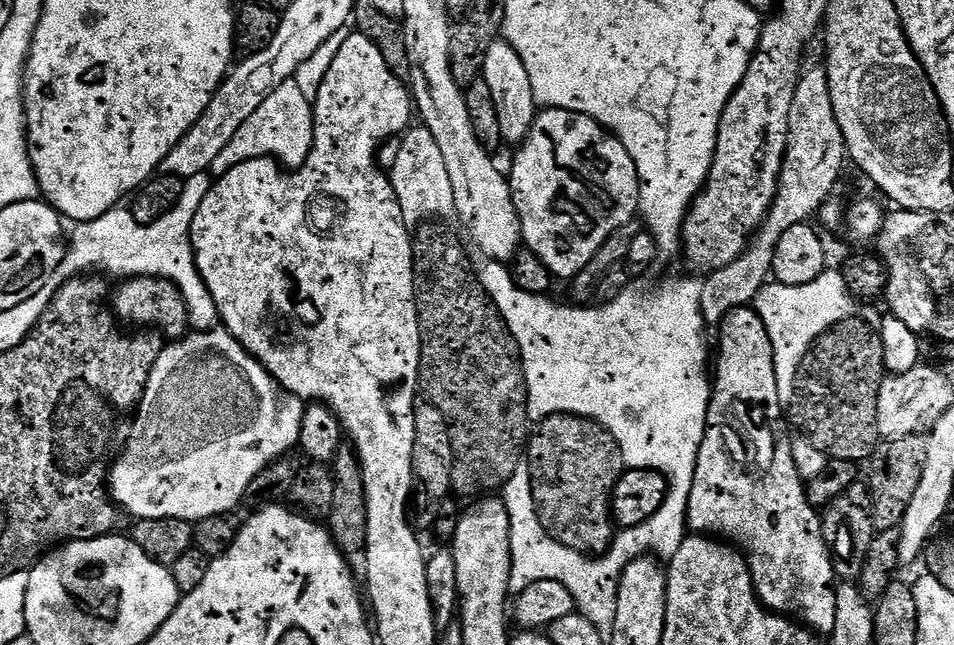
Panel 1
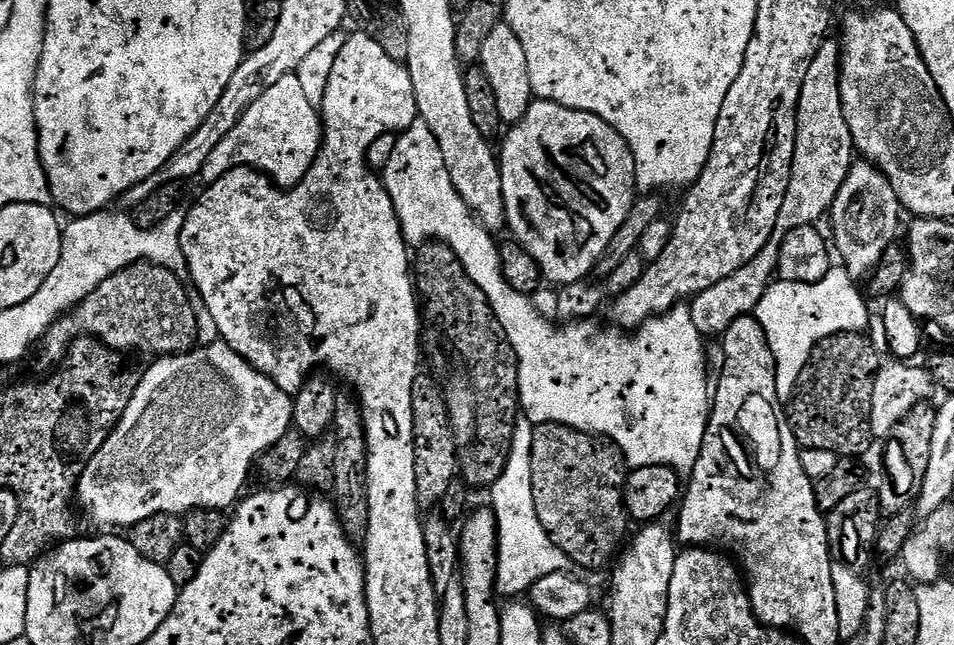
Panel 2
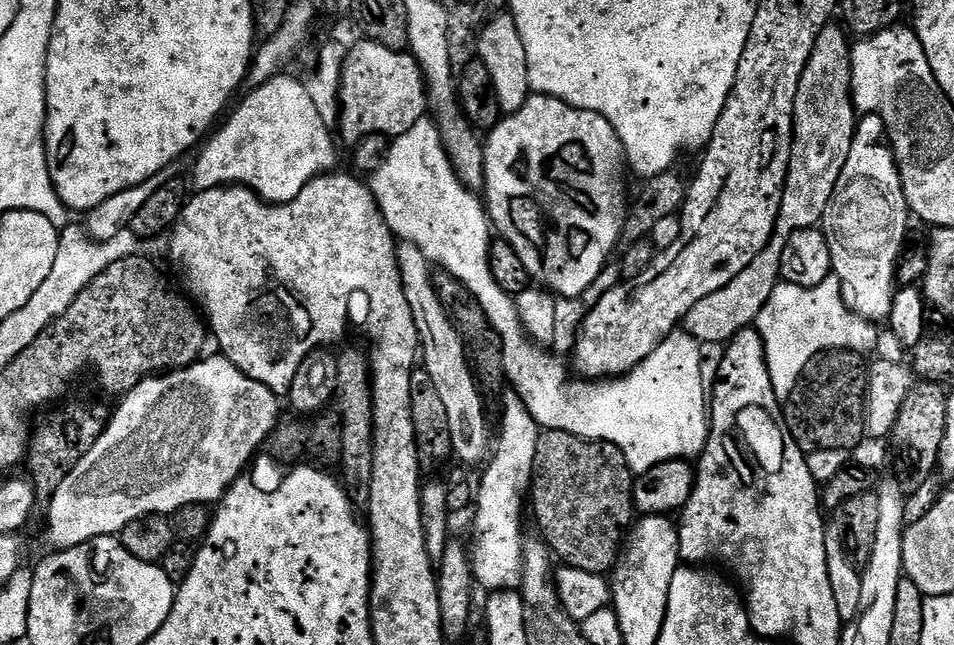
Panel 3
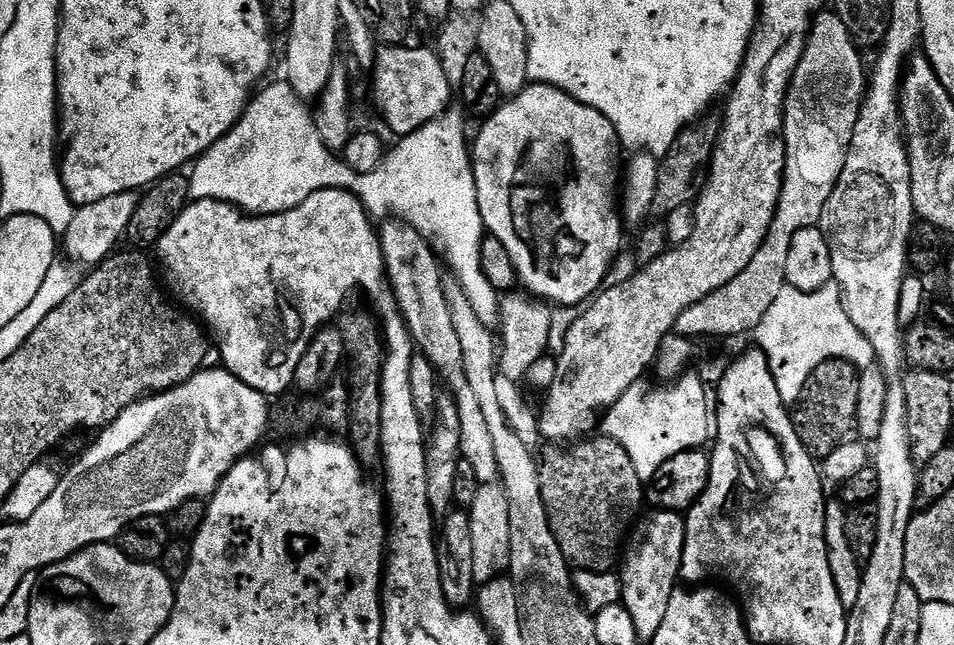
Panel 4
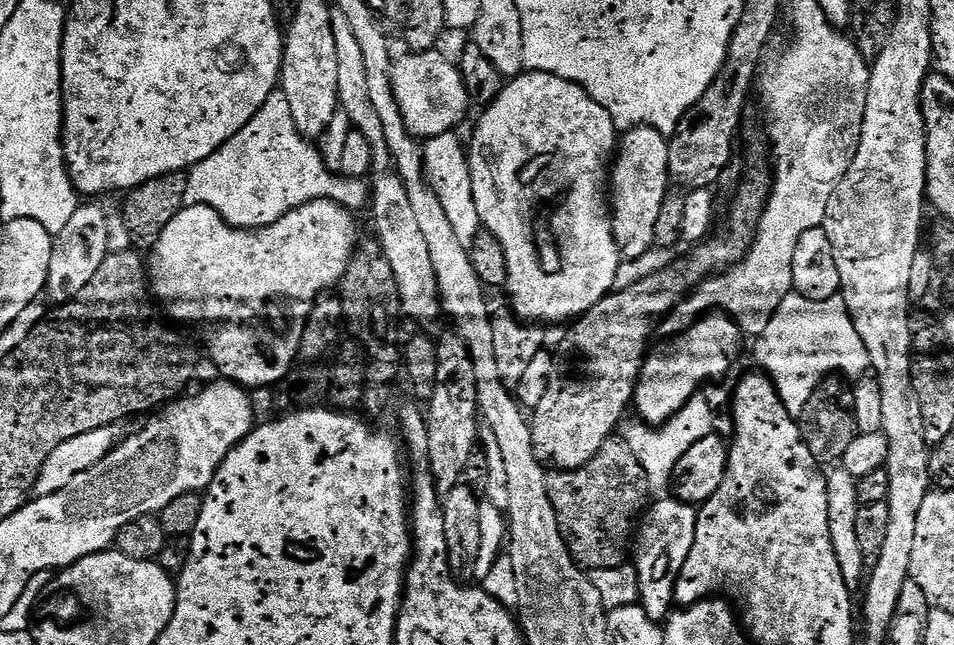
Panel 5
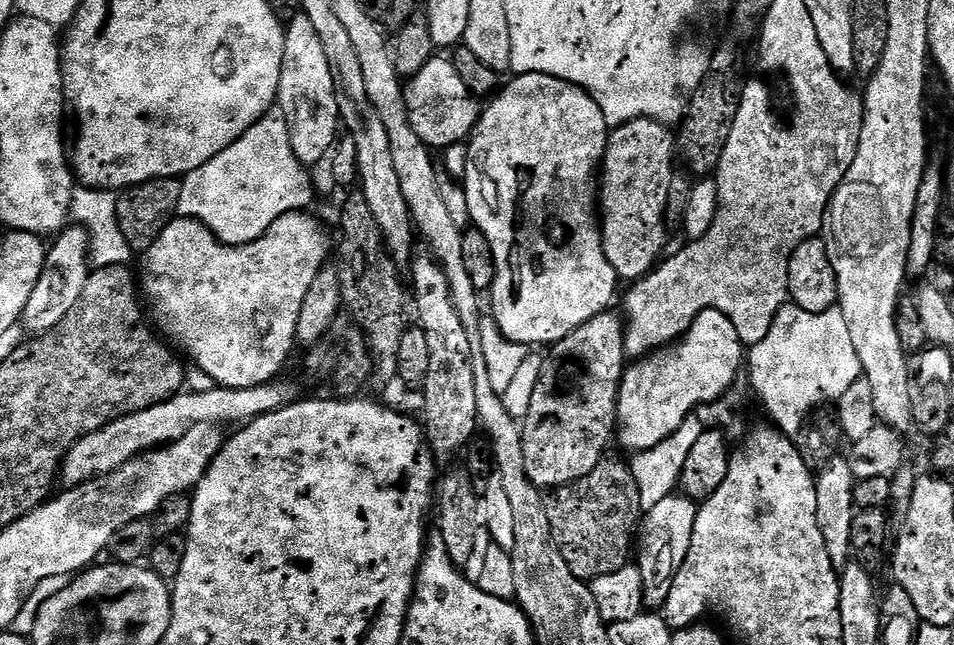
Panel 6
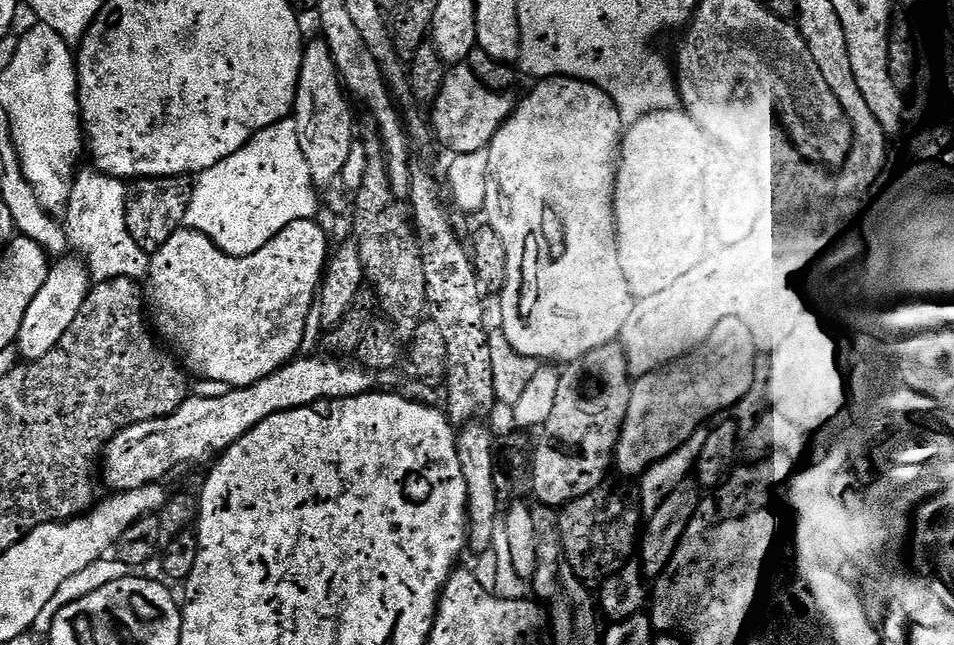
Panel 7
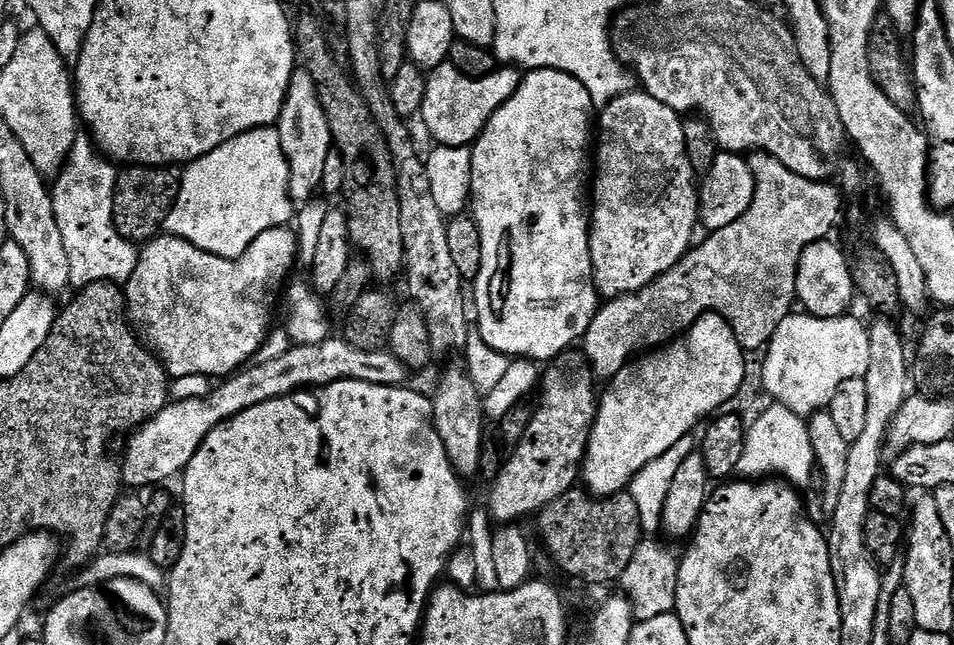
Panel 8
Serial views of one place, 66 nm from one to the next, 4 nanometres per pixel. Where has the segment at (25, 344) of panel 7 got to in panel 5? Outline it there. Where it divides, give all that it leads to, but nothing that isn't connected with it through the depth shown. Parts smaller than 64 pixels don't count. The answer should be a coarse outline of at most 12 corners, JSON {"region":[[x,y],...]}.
{"region":[[79,205],[53,237],[45,293],[67,303],[111,245],[101,208]]}

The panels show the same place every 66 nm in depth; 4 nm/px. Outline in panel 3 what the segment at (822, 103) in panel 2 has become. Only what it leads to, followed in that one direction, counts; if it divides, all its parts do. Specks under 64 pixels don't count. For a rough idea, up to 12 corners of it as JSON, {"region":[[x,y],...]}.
{"region":[[849,33],[817,34],[770,242],[683,318],[701,345],[755,325],[782,250],[823,221],[858,123]]}

